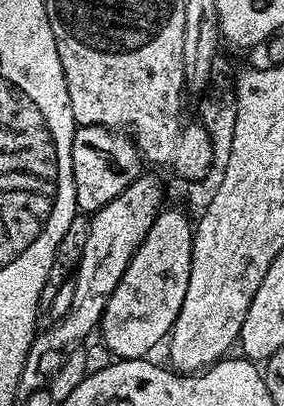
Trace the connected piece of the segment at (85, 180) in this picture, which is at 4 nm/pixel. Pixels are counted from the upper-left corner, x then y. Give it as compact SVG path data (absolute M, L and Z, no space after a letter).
M78 126L71 141L71 169L75 181L75 201L81 213L92 213L107 205L143 171L141 152L128 134L112 127Z

